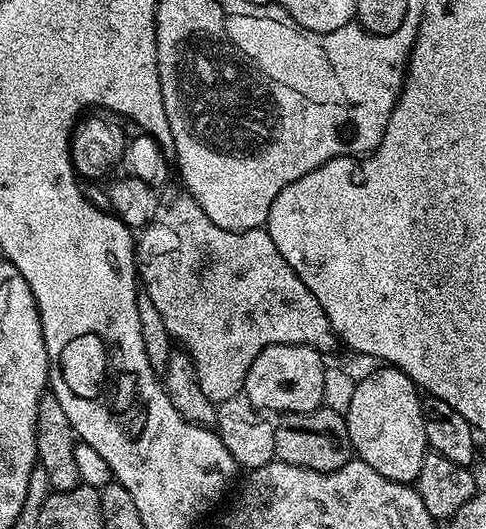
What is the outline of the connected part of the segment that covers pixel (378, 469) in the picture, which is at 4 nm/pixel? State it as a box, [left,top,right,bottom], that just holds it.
[344,365,427,484]

